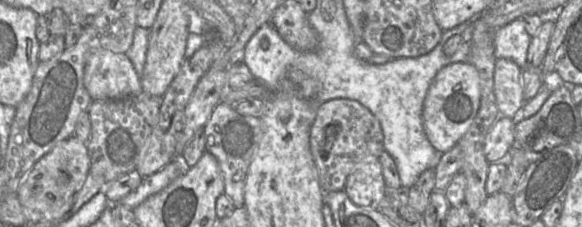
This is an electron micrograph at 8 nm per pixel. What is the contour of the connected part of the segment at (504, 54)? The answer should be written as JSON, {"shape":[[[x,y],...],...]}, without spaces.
{"shape":[[[517,18],[495,30],[494,55],[496,59],[510,59],[523,69],[526,67],[530,41],[524,18]]]}

